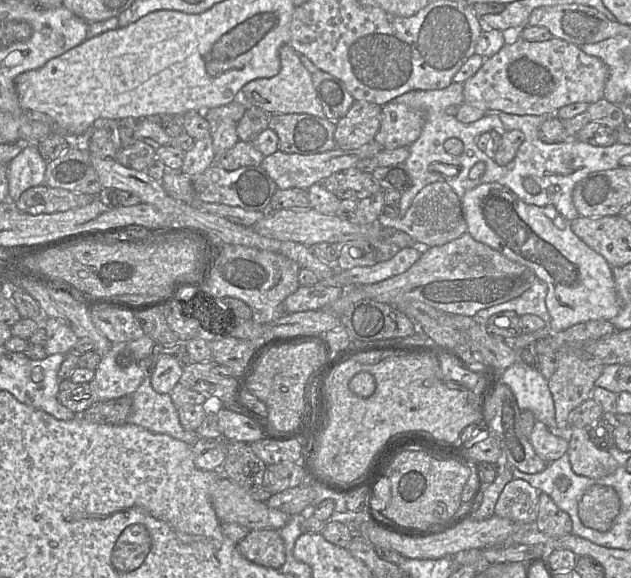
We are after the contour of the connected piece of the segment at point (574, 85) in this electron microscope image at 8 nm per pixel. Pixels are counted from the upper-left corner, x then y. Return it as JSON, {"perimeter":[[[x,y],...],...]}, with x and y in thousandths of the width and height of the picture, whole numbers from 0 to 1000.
{"perimeter":[[[810,62],[789,92],[769,102],[761,119],[734,144],[735,178],[770,196],[880,199],[892,183],[914,176],[938,180],[956,171],[964,131],[965,118],[952,102],[926,92],[908,74],[878,64],[861,73],[840,73]]]}

